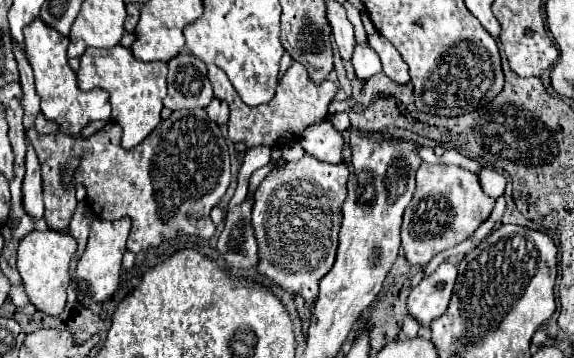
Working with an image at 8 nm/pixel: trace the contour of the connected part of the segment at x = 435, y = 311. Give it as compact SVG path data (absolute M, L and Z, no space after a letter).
M441 263L429 277L423 277L417 287L411 289L407 299L409 313L425 327L441 317L451 301L453 285L457 279L457 267L453 263Z

